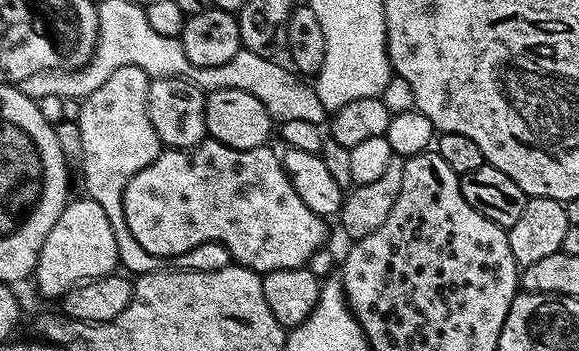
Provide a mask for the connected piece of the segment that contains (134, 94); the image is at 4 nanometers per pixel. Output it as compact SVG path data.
M127 66L118 68L98 92L83 99L78 115L82 132L82 152L84 153L84 185L87 197L96 201L98 208L106 212L106 220L110 220L110 228L114 228L114 240L118 244L119 265L129 275L139 276L155 270L165 269L165 259L154 256L134 240L124 215L124 193L126 184L142 168L149 166L160 154L162 143L158 132L154 132L154 124L150 124L150 116L146 108L148 83L150 79L142 68Z

